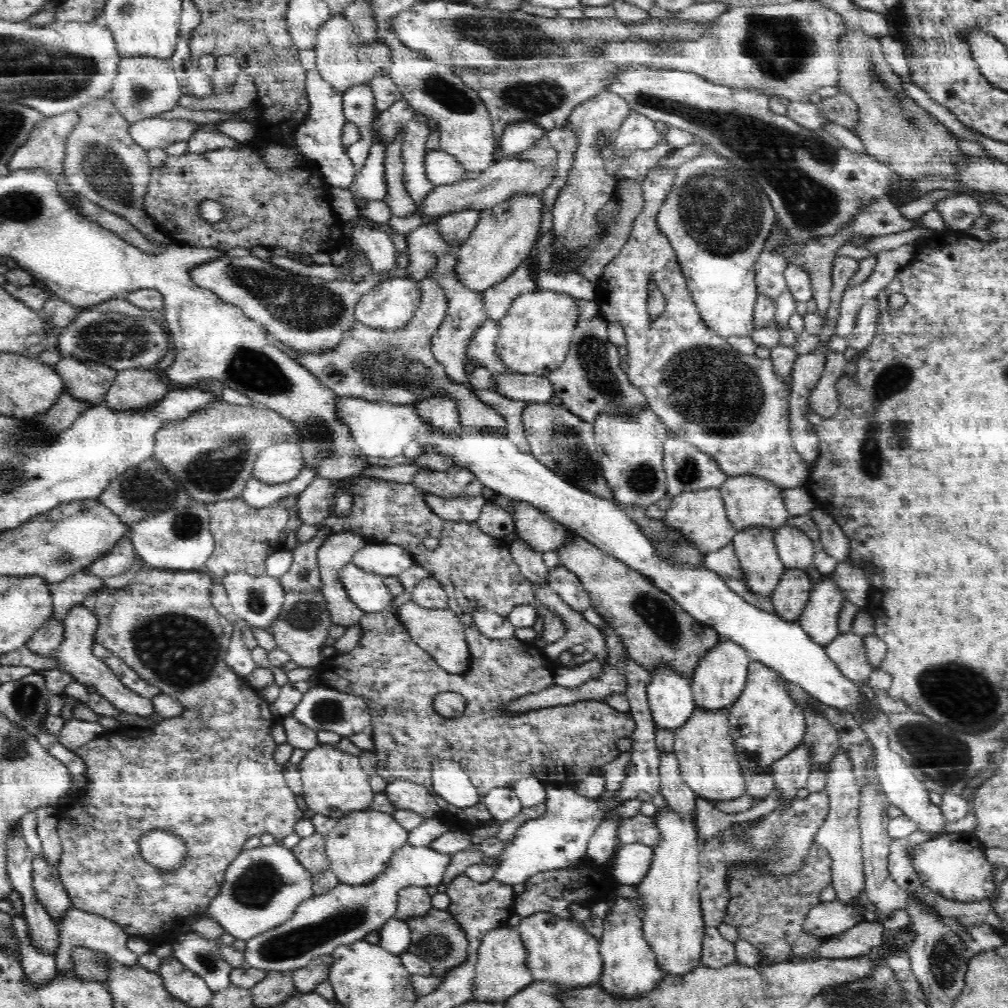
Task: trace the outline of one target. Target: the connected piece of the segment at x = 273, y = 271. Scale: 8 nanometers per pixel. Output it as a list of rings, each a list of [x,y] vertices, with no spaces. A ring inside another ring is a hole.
[[[248,256],[210,260],[190,270],[194,284],[215,292],[225,303],[236,305],[252,320],[259,322],[272,337],[296,354],[318,354],[336,349],[351,329],[355,328],[357,302],[383,280],[407,276],[407,268],[391,271],[381,278],[371,275],[360,282],[322,281],[300,277],[296,273],[276,269],[270,260]]]

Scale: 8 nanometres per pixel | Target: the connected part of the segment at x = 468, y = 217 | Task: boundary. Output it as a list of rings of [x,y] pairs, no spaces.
[[[462,210],[452,212],[436,220],[442,237],[449,244],[461,245],[475,230],[478,225],[481,212],[476,210]]]

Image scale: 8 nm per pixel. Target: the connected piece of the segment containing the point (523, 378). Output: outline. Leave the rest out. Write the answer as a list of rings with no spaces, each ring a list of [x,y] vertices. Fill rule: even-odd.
[[[522,373],[493,374],[496,392],[511,402],[546,403],[554,396],[554,385],[546,376],[527,375]]]

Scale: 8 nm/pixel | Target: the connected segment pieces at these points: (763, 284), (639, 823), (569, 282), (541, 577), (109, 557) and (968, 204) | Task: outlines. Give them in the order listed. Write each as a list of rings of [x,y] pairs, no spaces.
[[[776,249],[762,252],[755,265],[755,283],[758,295],[766,295],[772,300],[777,299],[787,286],[783,275],[789,266],[789,260]]]
[[[638,814],[624,819],[617,830],[617,840],[623,843],[642,843],[652,848],[660,842],[660,833],[656,828],[654,817]]]
[[[537,271],[535,278],[537,278],[536,283],[538,283],[536,290],[554,290],[584,300],[595,298],[595,283],[584,278],[584,275],[580,273],[554,274]]]
[[[518,537],[517,541],[509,542],[511,557],[520,567],[521,573],[535,585],[547,584],[548,570],[542,560],[542,552],[529,548],[529,544]]]
[[[128,536],[122,537],[105,555],[97,558],[84,571],[104,579],[126,572],[137,556],[132,541]]]
[[[968,194],[946,198],[936,206],[934,211],[940,212],[946,227],[962,235],[968,234],[974,220],[983,214],[979,200]]]

